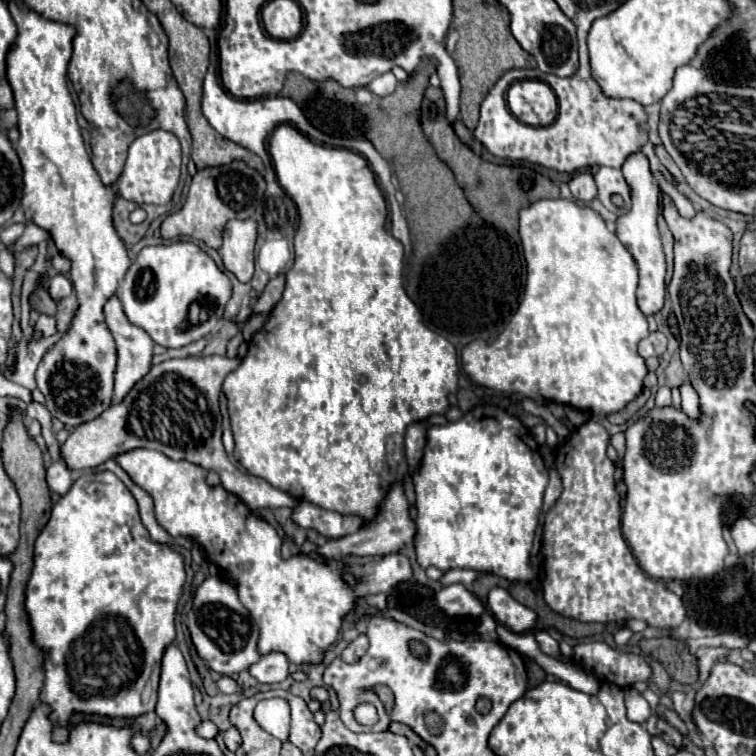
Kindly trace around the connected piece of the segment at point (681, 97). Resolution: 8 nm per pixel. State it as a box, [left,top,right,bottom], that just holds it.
[662,65,728,109]

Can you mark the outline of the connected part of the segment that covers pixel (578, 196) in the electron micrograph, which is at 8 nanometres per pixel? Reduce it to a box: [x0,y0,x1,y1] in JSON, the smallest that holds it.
[568,171,596,203]

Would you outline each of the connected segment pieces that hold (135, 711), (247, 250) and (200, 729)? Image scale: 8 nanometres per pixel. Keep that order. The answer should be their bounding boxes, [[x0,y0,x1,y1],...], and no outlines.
[[28,471,186,741],[220,219,258,283],[196,721,218,739]]

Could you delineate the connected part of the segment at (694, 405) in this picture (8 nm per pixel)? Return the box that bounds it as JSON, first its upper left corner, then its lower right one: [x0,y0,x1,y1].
[680,379,698,417]

